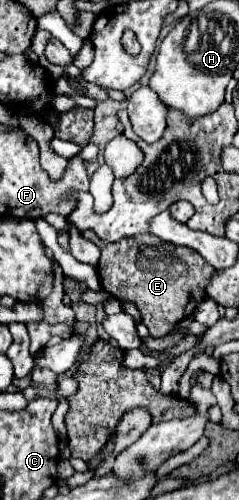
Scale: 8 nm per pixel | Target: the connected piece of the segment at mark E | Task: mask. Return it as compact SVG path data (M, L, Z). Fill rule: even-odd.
M86 230L82 236L92 240L102 252L98 262L102 288L114 298L134 304L152 338L164 338L176 322L192 316L198 302L206 298L206 286L214 268L196 250L172 246L152 234L136 234L120 242L104 242L92 230Z

